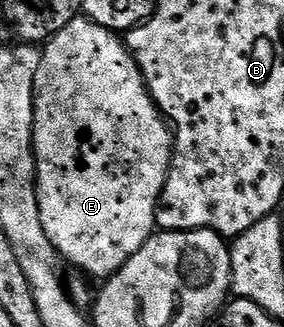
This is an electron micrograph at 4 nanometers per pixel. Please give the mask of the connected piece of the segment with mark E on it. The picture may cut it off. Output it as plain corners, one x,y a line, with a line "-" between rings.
77,18
51,37
46,47
36,90
32,140
41,221
65,261
68,259
94,276
108,278
157,231
158,209
174,163
174,132
153,100
136,57
110,29

